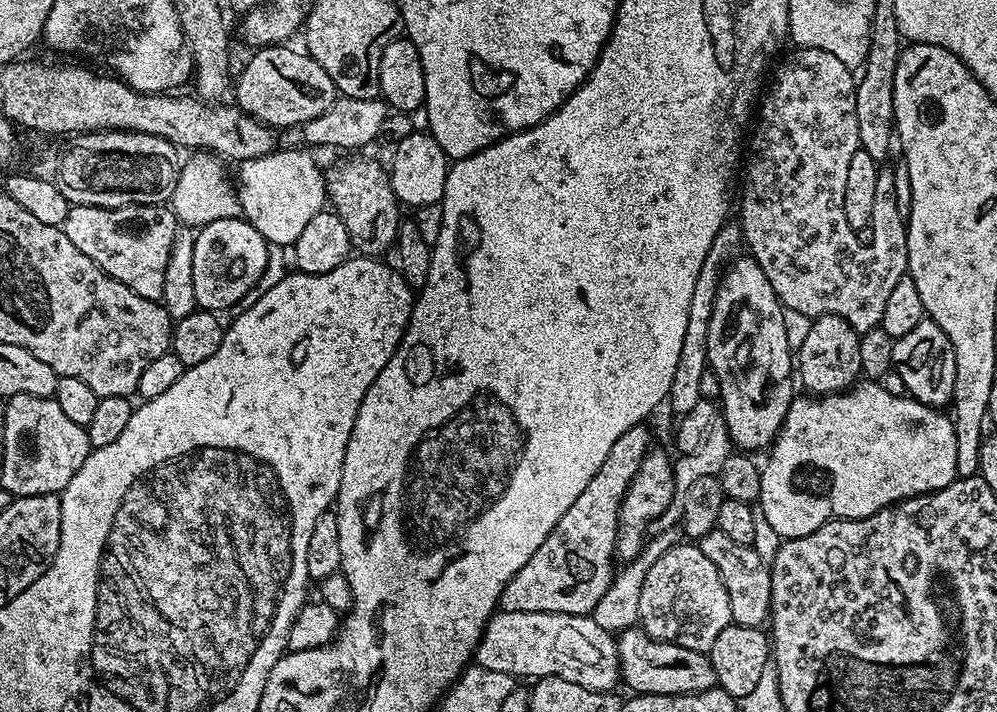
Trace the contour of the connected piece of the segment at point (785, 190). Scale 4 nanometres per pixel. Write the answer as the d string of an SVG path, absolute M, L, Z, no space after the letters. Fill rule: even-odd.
M797 47L792 51L796 52L790 53L781 62L780 69L777 70L776 77L772 80L772 89L769 90L768 97L766 97L766 92L762 103L759 105L758 113L760 112L761 118L756 124L756 129L754 129L755 124L751 129L750 143L746 148L746 167L742 172L744 193L738 196L738 204L740 200L738 223L740 229L744 232L744 244L752 259L758 262L758 266L762 266L762 274L766 274L766 278L770 278L770 286L774 290L774 294L789 313L797 312L800 316L808 316L807 318L817 316L846 318L846 322L850 322L850 326L857 330L878 328L880 327L882 312L886 310L886 302L889 301L890 294L894 291L897 277L895 275L887 276L884 272L871 272L868 269L869 253L866 251L865 245L864 248L860 245L860 240L856 237L859 236L857 229L852 228L850 222L846 222L846 210L844 209L846 174L850 167L850 158L854 158L856 151L861 148L858 138L858 110L856 109L857 77L854 75L853 69L842 66L842 62L838 62L838 58L834 58L834 54L826 54L826 50Z

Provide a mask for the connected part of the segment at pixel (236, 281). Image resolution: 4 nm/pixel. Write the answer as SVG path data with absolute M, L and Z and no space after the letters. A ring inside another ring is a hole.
M243 218L212 219L195 233L194 298L201 309L220 314L223 308L234 307L263 278L270 245Z

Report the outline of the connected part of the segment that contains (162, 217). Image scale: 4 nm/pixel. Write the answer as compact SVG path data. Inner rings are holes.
M73 204L62 225L64 239L78 246L110 278L122 282L134 294L147 300L162 301L168 263L176 247L176 213L164 204L131 204L121 208L99 208Z

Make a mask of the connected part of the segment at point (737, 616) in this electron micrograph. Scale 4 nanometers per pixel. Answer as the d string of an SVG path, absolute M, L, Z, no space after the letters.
M719 530L708 532L698 540L698 546L714 566L718 566L718 574L722 574L722 586L726 586L726 594L730 594L730 614L732 623L738 626L764 628L769 623L772 610L770 582L772 569L769 561L764 560L751 544L739 544L734 538L722 534Z

